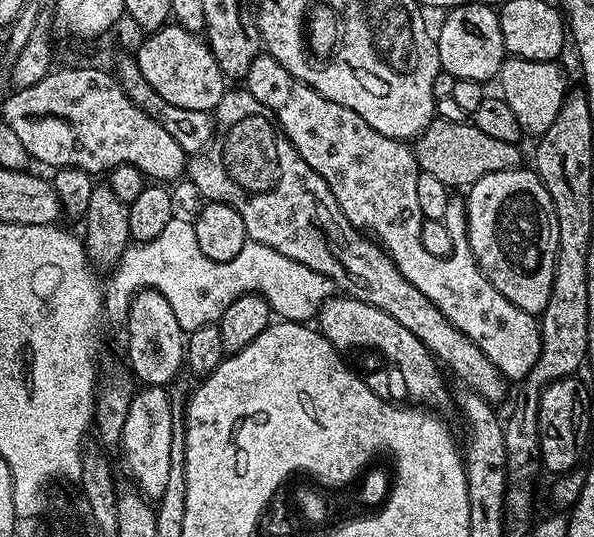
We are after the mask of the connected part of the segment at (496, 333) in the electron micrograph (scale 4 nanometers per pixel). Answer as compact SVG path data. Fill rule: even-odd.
M260 54L253 66L249 66L245 90L277 117L283 135L293 142L297 154L325 178L337 205L353 227L377 241L401 275L480 348L506 381L522 382L541 354L539 320L513 306L480 270L469 246L466 203L453 198L445 210L442 222L445 230L449 230L451 255L429 254L421 242L424 219L417 203L417 178L421 169L414 151L404 141L373 130L353 110L329 102L329 98L317 94L305 82L293 78L269 54Z

